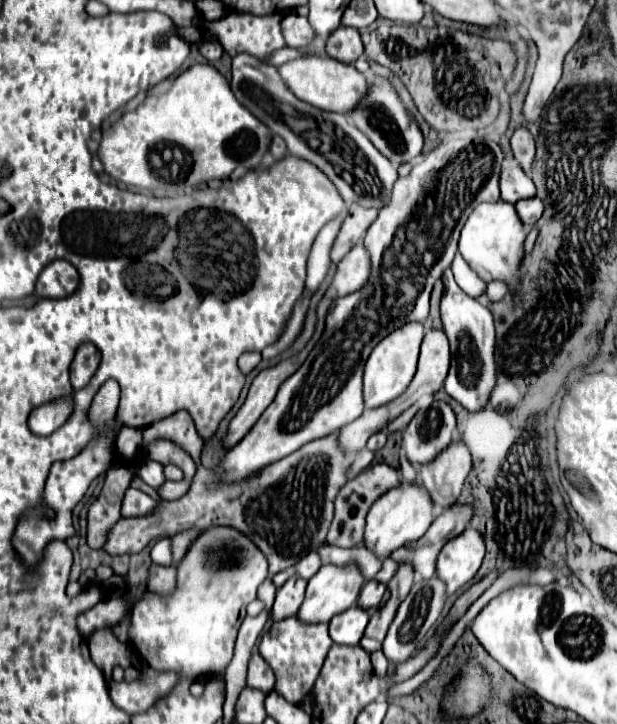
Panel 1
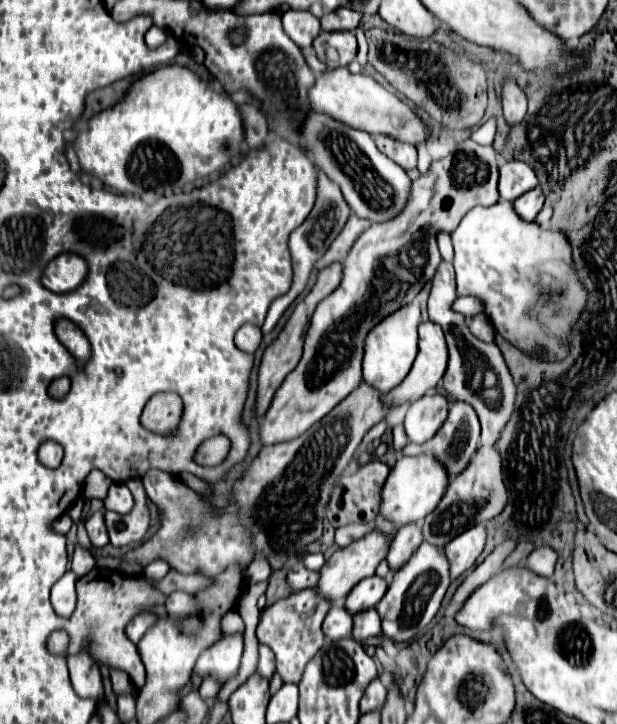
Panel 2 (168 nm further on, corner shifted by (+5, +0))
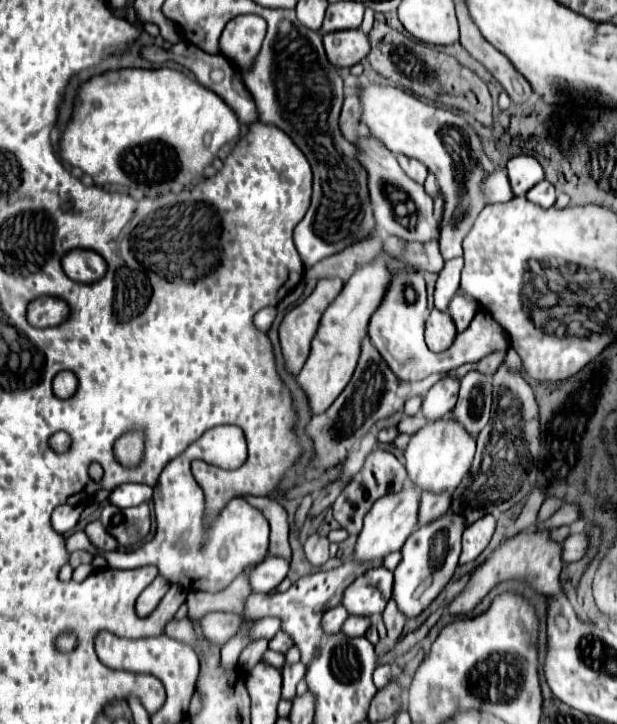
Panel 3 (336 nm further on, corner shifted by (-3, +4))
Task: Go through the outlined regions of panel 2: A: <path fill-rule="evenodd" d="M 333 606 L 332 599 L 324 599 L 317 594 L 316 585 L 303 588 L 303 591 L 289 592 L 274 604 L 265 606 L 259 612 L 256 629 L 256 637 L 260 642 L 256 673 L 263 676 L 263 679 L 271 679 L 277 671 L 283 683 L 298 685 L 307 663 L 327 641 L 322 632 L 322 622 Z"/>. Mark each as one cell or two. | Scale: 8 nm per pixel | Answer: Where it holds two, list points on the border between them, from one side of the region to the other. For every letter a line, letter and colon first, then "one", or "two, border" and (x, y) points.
A: two, border (260, 644), (263, 643), (273, 653), (276, 670)

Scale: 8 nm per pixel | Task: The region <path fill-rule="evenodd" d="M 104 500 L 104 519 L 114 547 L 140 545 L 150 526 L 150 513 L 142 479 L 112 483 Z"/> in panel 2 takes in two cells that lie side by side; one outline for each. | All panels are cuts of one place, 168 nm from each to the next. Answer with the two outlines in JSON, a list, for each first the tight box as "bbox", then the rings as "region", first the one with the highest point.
[{"bbox":[104,479,150,547],"region":[[[132,479],[126,482],[133,497],[134,506],[125,514],[104,510],[104,519],[110,544],[114,547],[140,545],[147,535],[150,526],[150,513],[146,504],[146,493],[142,479]]]},{"bbox":[104,483,134,515],"region":[[[112,483],[108,489],[107,498],[104,500],[104,510],[122,515],[129,513],[134,506],[134,497],[126,483]]]}]

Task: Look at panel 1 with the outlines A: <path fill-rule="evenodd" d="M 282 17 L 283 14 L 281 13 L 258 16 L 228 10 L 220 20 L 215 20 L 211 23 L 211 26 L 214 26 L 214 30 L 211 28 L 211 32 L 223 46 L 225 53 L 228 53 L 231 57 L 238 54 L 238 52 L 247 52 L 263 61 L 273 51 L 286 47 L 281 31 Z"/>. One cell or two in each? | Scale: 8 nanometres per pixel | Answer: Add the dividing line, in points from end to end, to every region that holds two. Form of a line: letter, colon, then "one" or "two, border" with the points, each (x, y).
A: one

